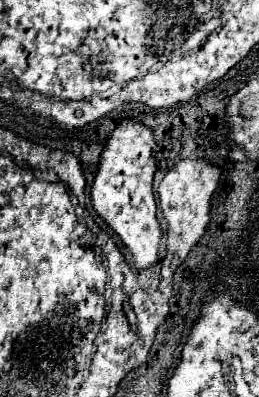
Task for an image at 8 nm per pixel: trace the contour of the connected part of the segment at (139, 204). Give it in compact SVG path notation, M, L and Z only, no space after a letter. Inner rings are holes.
M122 120L104 142L100 164L90 188L92 208L130 248L138 270L144 270L156 262L160 246L160 224L156 220L156 202L152 192L156 150L158 146L150 128L132 120Z

